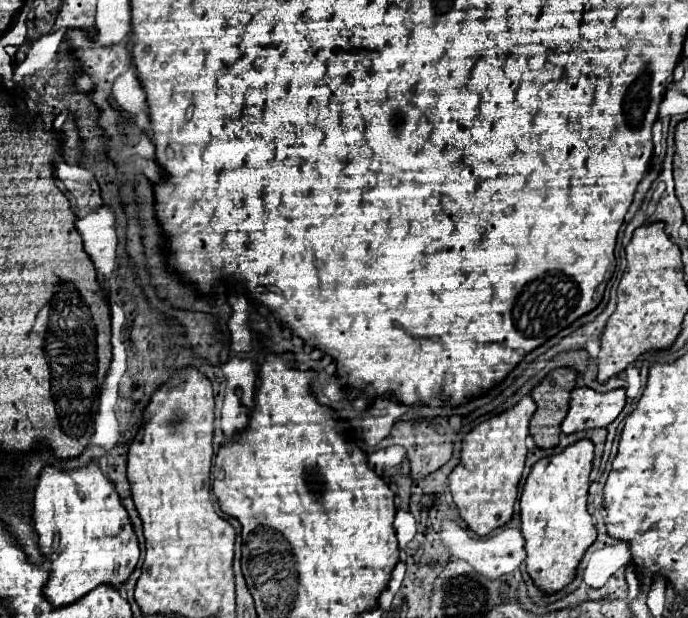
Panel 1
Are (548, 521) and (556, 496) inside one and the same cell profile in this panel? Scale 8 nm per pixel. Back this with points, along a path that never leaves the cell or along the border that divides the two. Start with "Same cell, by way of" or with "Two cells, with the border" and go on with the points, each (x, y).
Same cell, by way of (553, 513)

